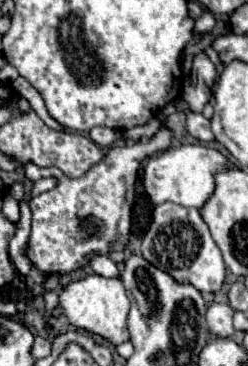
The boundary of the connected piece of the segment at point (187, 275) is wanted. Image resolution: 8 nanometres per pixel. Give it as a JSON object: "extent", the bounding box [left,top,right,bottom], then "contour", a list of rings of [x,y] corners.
{"extent":[141,202,225,294],"contour":[[[171,202],[157,206],[153,212],[153,222],[143,236],[141,252],[147,262],[157,266],[159,270],[165,270],[177,282],[193,284],[201,294],[215,294],[223,288],[225,262],[221,258],[217,244],[211,238],[205,220],[201,218],[199,208],[185,208]]]}

